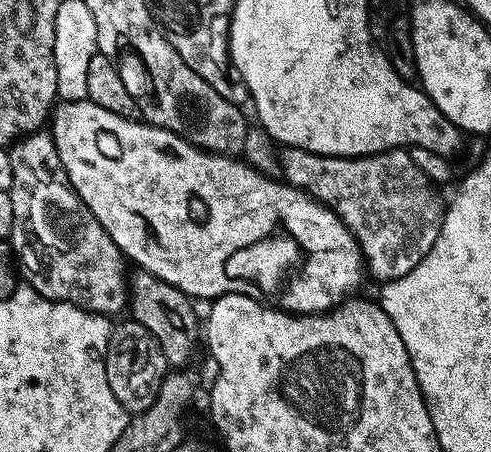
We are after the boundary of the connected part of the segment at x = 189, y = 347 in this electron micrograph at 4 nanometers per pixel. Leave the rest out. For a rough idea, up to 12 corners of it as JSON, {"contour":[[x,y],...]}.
{"contour":[[139,269],[128,280],[131,318],[184,369],[202,339],[185,291]]}

